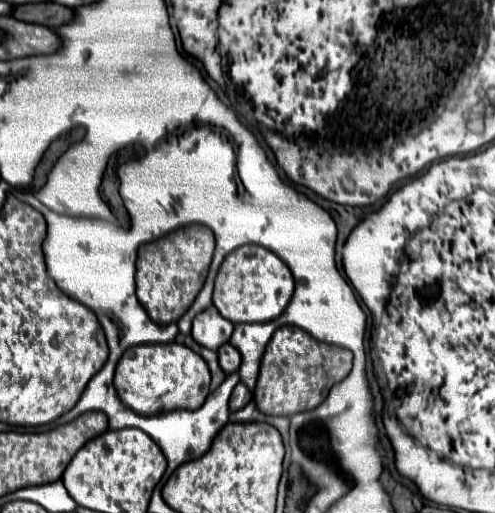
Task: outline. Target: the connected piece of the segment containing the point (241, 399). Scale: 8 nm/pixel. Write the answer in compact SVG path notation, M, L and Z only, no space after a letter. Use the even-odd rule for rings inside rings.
M237 383L233 393L231 393L231 399L229 399L229 409L231 411L239 411L243 409L247 403L251 401L251 391L243 385L243 383Z

